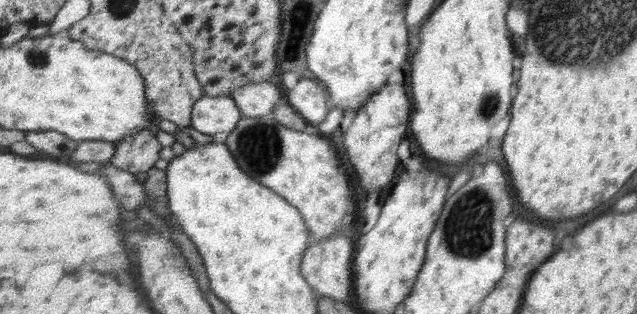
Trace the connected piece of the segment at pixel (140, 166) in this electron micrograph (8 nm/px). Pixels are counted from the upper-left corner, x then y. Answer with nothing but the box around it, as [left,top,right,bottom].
[108,129,160,174]

